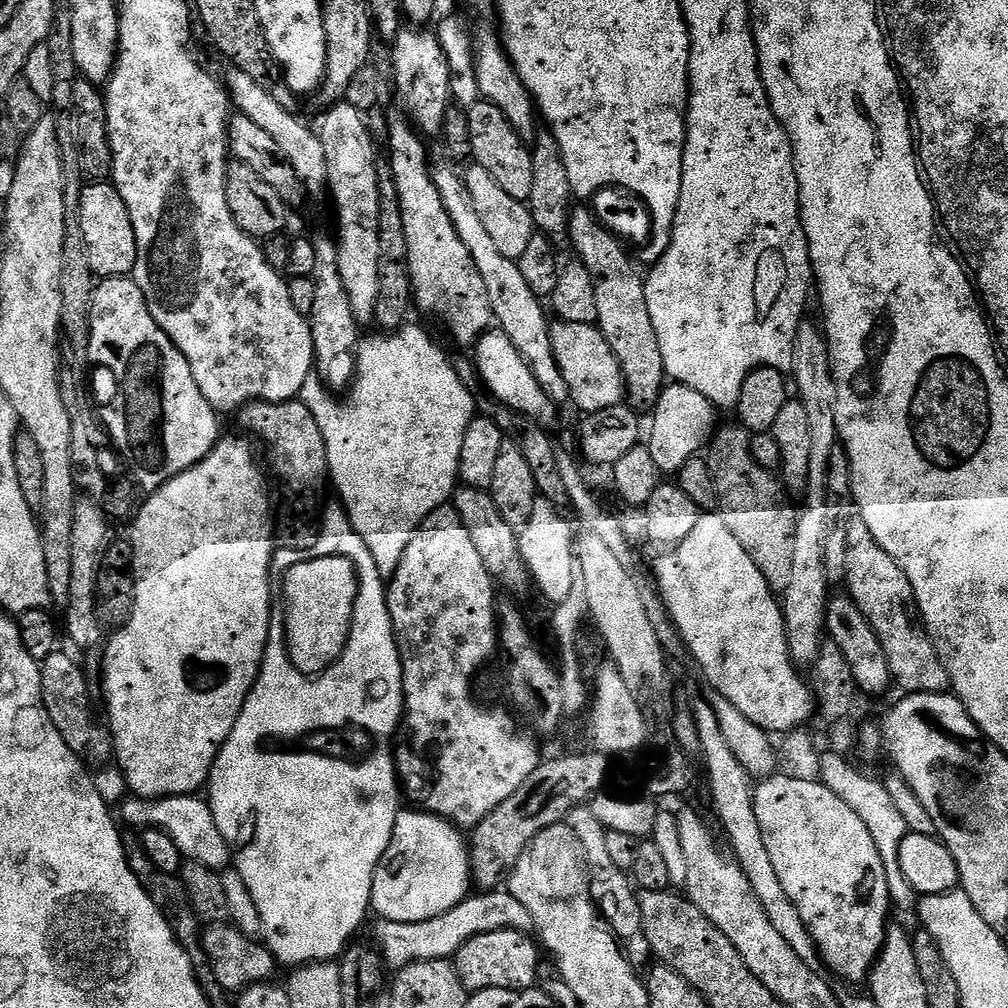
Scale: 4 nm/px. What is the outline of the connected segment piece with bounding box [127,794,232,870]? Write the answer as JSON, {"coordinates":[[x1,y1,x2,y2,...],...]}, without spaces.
{"coordinates":[[196,794,163,796,161,800,144,800,140,796,129,795,127,799,130,827,136,828,135,830,157,828,170,834,170,838,174,838,174,846,178,846,185,861,193,860,202,866,217,870,227,869,232,864,232,849,228,847,226,838,222,838,222,832,214,822,214,814,207,799]]}

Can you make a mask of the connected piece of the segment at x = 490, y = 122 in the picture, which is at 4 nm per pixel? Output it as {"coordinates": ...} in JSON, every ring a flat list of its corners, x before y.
{"coordinates":[[481,98,466,109,469,122,470,156,475,163,482,166,482,170,490,173,490,178,510,194,510,198,527,201,532,181,532,154,529,145,514,134,514,126,506,122,506,114,498,110,498,106,488,103]]}

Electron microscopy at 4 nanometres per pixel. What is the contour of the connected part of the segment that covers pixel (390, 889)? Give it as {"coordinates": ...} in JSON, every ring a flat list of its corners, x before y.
{"coordinates":[[427,810,401,811,394,822,394,834,390,846,386,854,382,854,372,879,371,911,379,919,390,922,426,922,446,914,452,907,463,902,470,892,470,869,468,867,468,844,465,837,463,840,459,835,463,836,448,821,433,816]]}

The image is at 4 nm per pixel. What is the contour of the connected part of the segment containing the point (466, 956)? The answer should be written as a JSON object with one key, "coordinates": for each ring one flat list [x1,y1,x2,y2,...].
{"coordinates":[[504,928,493,933,478,934,462,945,456,952,454,963,458,978,469,993,485,992,491,988,535,989,542,952,537,941,528,935,527,931]]}

